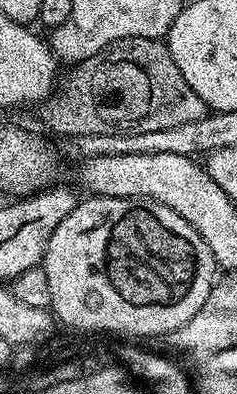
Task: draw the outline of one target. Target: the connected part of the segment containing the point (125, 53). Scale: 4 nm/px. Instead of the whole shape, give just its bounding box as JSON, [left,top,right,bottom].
[38,39,209,136]

